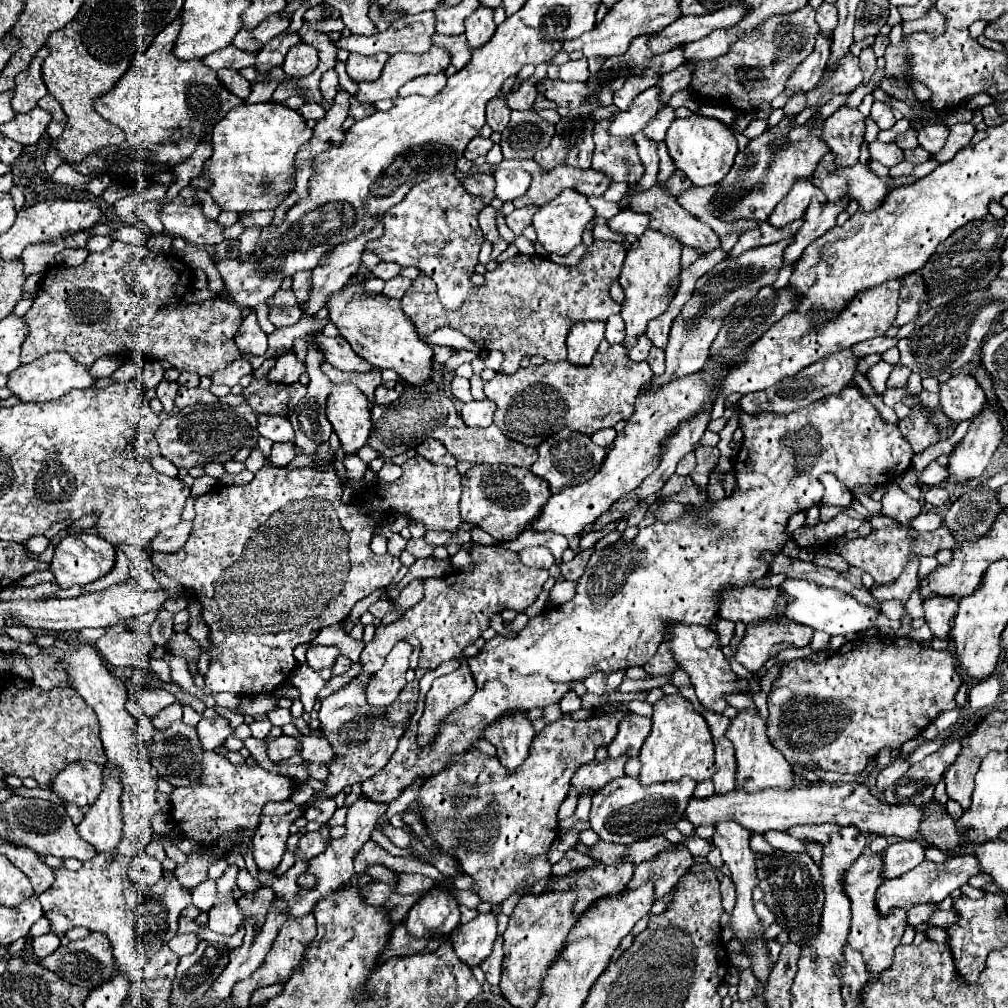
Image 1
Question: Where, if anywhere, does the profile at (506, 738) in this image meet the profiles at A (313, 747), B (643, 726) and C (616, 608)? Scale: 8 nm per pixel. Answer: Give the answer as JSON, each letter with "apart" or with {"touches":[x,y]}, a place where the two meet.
{"A":"apart","B":"apart","C":{"touches":[499,721]}}

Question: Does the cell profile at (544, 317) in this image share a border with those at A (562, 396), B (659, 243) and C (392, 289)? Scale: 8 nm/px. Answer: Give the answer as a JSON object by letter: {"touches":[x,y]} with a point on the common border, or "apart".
{"A":{"touches":[509,373]},"B":{"touches":[622,264]},"C":{"touches":[407,290]}}

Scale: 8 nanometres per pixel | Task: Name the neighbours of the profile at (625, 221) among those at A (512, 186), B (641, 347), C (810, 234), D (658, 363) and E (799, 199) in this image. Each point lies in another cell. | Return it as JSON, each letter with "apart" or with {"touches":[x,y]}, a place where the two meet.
{"A":"apart","B":"apart","C":"apart","D":"apart","E":"apart"}

